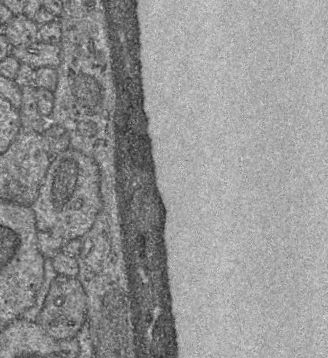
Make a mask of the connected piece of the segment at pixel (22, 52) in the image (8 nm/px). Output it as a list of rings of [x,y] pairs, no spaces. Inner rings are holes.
[[[41,41],[29,45],[10,47],[10,55],[34,69],[39,67],[57,68],[60,63],[59,45]]]

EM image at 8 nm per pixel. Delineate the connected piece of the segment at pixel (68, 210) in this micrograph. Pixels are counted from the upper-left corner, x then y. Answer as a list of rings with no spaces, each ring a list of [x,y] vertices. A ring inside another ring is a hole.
[[[72,148],[53,156],[37,199],[31,205],[42,255],[52,259],[67,242],[86,234],[100,210],[100,204],[99,171],[93,159]]]

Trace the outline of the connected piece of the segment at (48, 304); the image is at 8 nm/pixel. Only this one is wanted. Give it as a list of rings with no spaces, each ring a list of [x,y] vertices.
[[[57,275],[36,323],[57,341],[75,338],[85,321],[86,295],[77,277]]]

